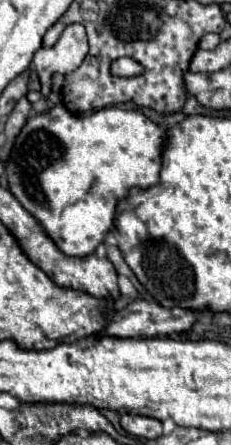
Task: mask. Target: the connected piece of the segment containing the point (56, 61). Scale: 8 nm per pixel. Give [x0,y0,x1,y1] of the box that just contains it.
[33,24,89,96]

